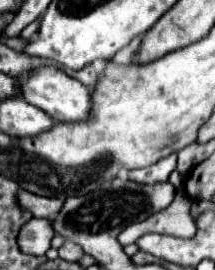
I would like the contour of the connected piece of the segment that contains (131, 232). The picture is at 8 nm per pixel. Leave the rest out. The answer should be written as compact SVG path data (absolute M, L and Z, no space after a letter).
M177 190L175 200L169 208L149 216L147 220L141 222L133 222L129 224L125 230L121 230L118 235L118 241L121 246L137 242L143 234L149 232L157 232L157 234L169 234L169 236L177 236L177 238L193 238L197 232L197 226L193 222L193 218L189 216L189 206L191 200L183 190Z

